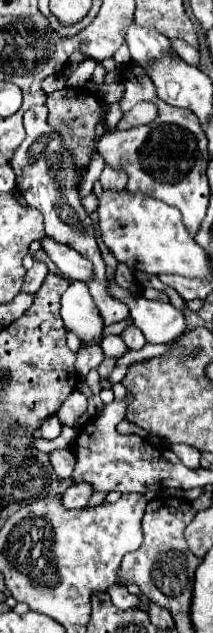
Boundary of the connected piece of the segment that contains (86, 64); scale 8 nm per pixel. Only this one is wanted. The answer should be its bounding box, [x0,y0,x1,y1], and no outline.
[65,58,98,88]

